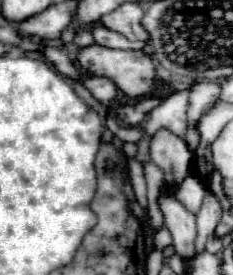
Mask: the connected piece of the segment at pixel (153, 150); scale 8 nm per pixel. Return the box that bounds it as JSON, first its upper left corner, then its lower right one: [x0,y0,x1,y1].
[150,128,192,184]

